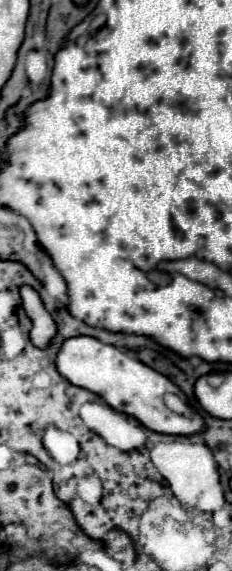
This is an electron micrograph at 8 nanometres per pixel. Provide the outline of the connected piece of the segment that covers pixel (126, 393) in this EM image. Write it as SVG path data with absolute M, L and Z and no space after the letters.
M70 337L62 343L56 355L56 369L66 381L72 381L72 385L100 395L112 409L136 417L144 427L152 431L168 435L194 435L204 429L200 415L184 417L164 405L162 397L166 393L176 393L176 385L168 377L150 369L114 345L106 345L94 337Z

